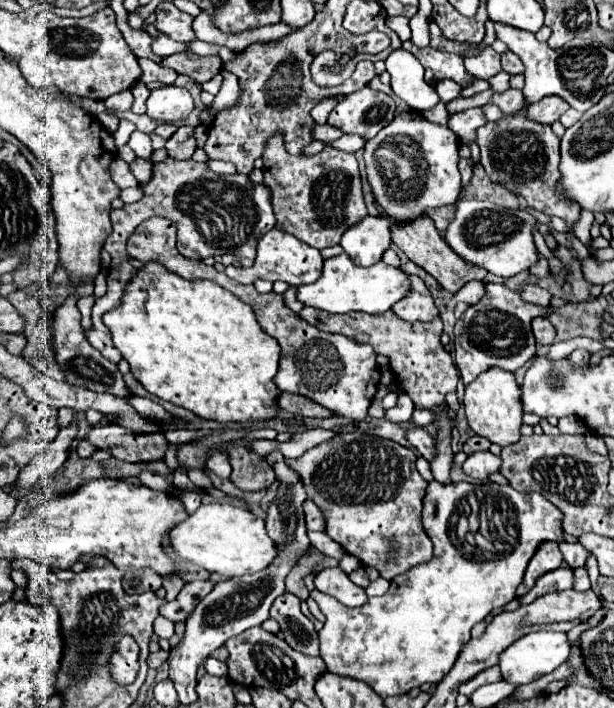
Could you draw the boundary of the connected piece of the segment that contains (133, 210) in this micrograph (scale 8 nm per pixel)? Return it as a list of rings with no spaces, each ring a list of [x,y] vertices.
[[[166,158],[164,162],[154,164],[150,184],[142,186],[144,198],[136,204],[126,204],[120,210],[110,214],[114,230],[106,238],[104,250],[110,252],[112,264],[108,274],[108,292],[104,298],[96,300],[92,308],[92,322],[94,328],[86,332],[90,344],[100,350],[110,362],[120,362],[122,354],[116,350],[110,338],[110,330],[102,322],[102,314],[114,310],[118,302],[122,302],[122,294],[126,290],[126,282],[138,270],[130,264],[126,242],[136,230],[136,226],[150,216],[166,216],[172,222],[178,222],[178,250],[184,258],[190,260],[204,260],[222,254],[234,254],[242,258],[256,258],[256,244],[258,240],[274,228],[276,218],[270,204],[270,190],[264,184],[254,186],[248,176],[234,174],[234,176],[218,176],[208,170],[206,164],[198,164],[194,160],[174,160]]]

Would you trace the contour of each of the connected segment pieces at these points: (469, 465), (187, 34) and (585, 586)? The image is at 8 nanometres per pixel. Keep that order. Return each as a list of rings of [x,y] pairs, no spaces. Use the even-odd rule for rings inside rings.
[[[474,452],[468,456],[468,460],[462,464],[462,470],[466,476],[472,478],[488,478],[490,474],[500,470],[500,458],[494,456],[492,452]]]
[[[164,2],[156,8],[156,30],[160,34],[166,34],[168,38],[176,42],[190,42],[194,40],[194,30],[192,30],[192,16],[180,12],[172,2]]]
[[[586,568],[574,570],[574,590],[584,592],[584,590],[590,590],[590,588],[592,588],[592,586],[590,586],[590,578],[588,578]]]

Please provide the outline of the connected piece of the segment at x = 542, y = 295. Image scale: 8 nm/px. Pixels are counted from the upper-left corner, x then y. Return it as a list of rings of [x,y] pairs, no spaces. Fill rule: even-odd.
[[[526,284],[526,286],[520,288],[520,292],[522,292],[524,300],[534,302],[534,304],[542,304],[542,306],[546,306],[546,304],[550,304],[550,300],[552,300],[552,294],[550,294],[548,290],[536,286],[536,284]]]

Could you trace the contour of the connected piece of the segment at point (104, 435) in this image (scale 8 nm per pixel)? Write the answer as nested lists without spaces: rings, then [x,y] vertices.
[[[118,424],[96,426],[90,430],[86,440],[126,462],[162,460],[168,446],[164,434],[158,430],[154,434],[134,434],[134,430],[126,430]]]

